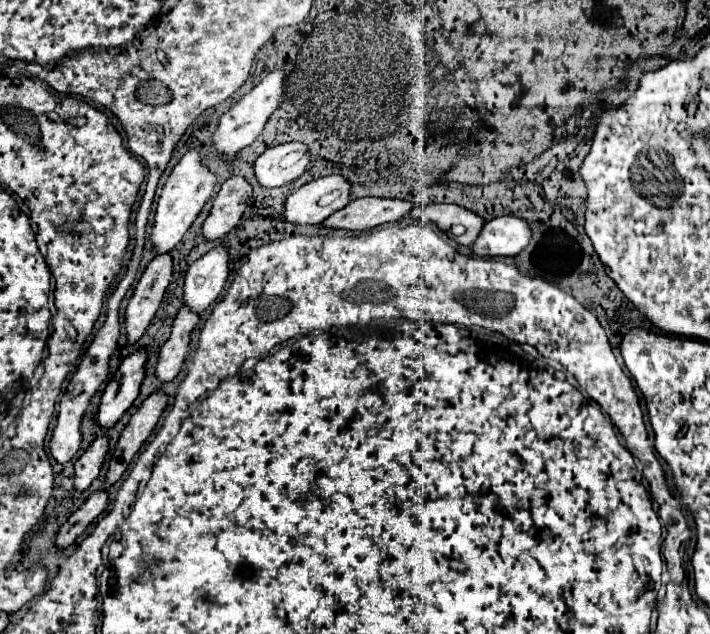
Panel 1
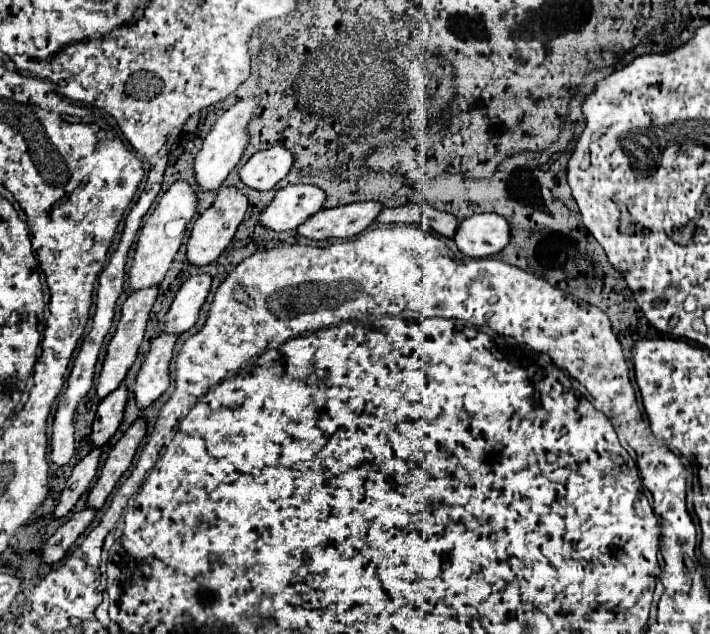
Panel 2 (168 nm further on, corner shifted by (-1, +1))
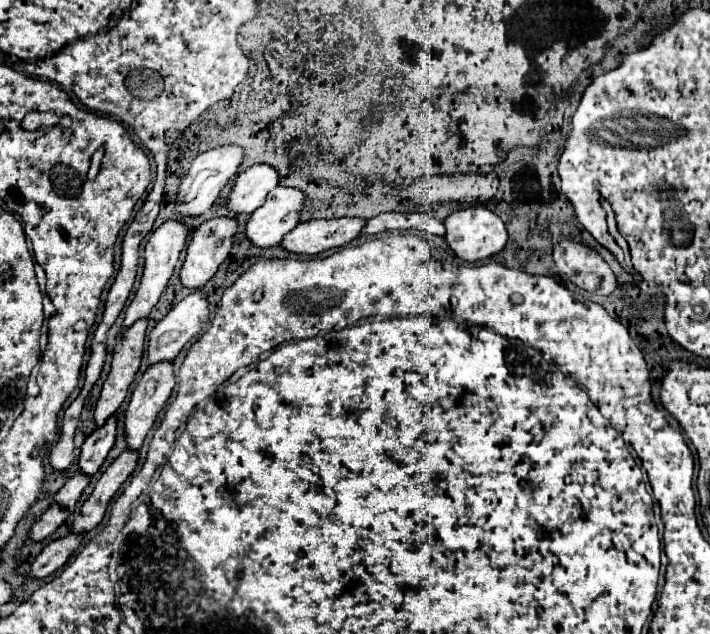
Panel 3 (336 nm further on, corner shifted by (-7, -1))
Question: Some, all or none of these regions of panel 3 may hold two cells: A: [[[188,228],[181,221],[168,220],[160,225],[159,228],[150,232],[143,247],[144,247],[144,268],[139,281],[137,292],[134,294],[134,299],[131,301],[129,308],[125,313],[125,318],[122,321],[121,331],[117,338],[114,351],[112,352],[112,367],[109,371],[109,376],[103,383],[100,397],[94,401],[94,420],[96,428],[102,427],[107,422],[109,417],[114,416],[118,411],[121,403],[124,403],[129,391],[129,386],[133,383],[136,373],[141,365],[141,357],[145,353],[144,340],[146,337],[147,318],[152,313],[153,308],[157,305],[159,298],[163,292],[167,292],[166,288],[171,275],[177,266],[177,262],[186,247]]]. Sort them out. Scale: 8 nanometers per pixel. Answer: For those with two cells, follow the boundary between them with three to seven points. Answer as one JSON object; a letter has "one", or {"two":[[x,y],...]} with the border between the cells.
{"A":{"two":[[146,319],[137,320],[120,336]]}}

